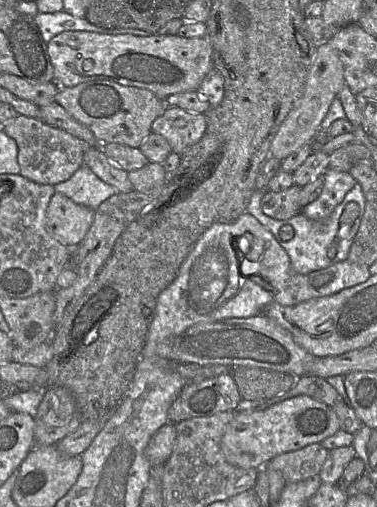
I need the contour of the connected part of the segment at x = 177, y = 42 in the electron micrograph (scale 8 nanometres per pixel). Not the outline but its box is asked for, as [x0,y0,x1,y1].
[47,31,214,99]

